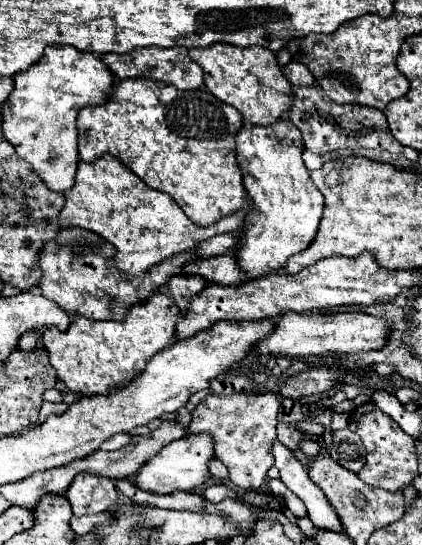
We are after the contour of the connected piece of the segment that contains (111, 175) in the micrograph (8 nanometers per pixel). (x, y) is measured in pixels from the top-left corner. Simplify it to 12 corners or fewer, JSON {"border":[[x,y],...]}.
{"border":[[112,155],[80,161],[60,225],[116,247],[128,277],[244,237],[246,207],[200,227]]}

